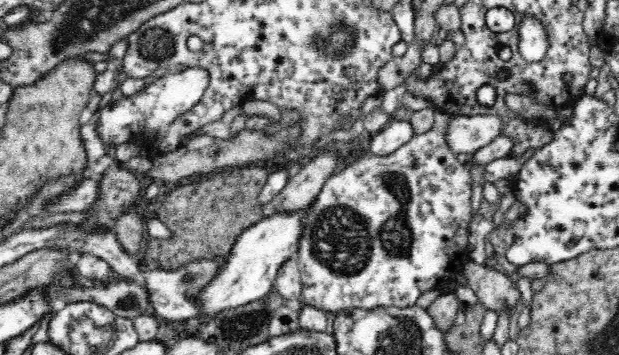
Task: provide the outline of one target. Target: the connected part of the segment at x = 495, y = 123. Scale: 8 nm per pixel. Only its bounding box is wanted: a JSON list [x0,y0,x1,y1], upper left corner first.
[447,115,505,157]

